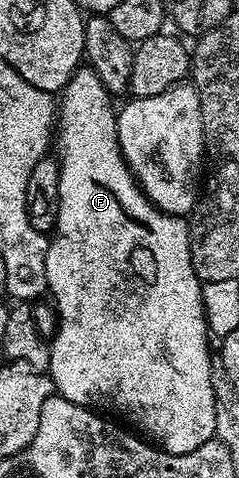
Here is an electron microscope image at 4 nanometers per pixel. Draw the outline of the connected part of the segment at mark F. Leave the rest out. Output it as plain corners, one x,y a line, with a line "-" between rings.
81,68
72,73
72,79
64,85
62,93
58,98
58,117
54,123
54,158
59,163
60,175
58,176
58,196
57,196
57,212
55,229
50,234
50,241
48,244
48,251
46,252
46,280
48,281
47,293
52,294
52,298
56,301
56,310
60,313
60,331
56,334
56,339
52,342
52,351
48,354
47,373
52,379
52,385
55,393
61,394
66,400
70,400
79,406
87,406
88,409
97,412
107,412
109,415
115,416
117,419
123,420
129,427
135,428
137,431
143,432
149,439
154,440
155,445
159,449
166,451
168,454
185,454
186,452
194,452
194,448
202,448
202,444
213,441
216,432
216,421
214,420
214,412
216,411
216,388
214,385
214,373
212,374
212,366
214,370
214,354
208,351
208,338
210,339
210,323
208,317
204,315
204,287
200,281
199,276
194,272
194,264
190,256
190,236
188,235
188,222
179,214
167,214
161,210
157,210
155,204
144,195
140,188
140,183
136,181
132,174
132,169
126,164
126,160
120,151
118,144
118,132
116,131
116,116
118,113
117,107
114,105
113,95
109,94
108,89
98,80
96,73
90,68

